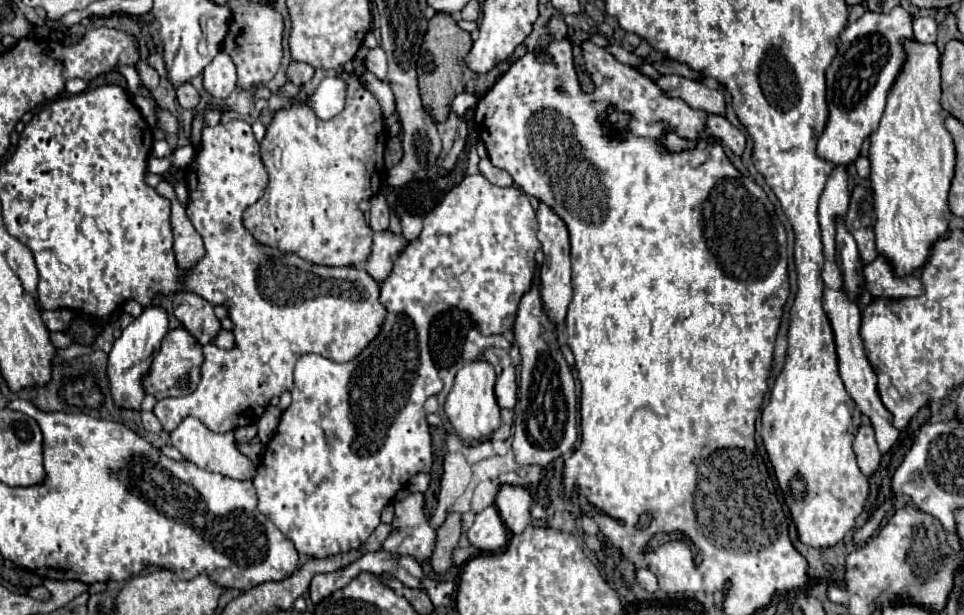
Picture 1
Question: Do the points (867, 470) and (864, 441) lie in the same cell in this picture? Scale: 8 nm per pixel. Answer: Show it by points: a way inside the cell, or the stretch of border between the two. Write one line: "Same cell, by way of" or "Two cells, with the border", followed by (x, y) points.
Same cell, by way of (867, 456)

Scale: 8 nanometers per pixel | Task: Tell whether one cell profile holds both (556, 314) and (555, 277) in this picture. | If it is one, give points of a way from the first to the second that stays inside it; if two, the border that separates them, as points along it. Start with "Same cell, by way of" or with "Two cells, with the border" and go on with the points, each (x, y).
Same cell, by way of (560, 296)

